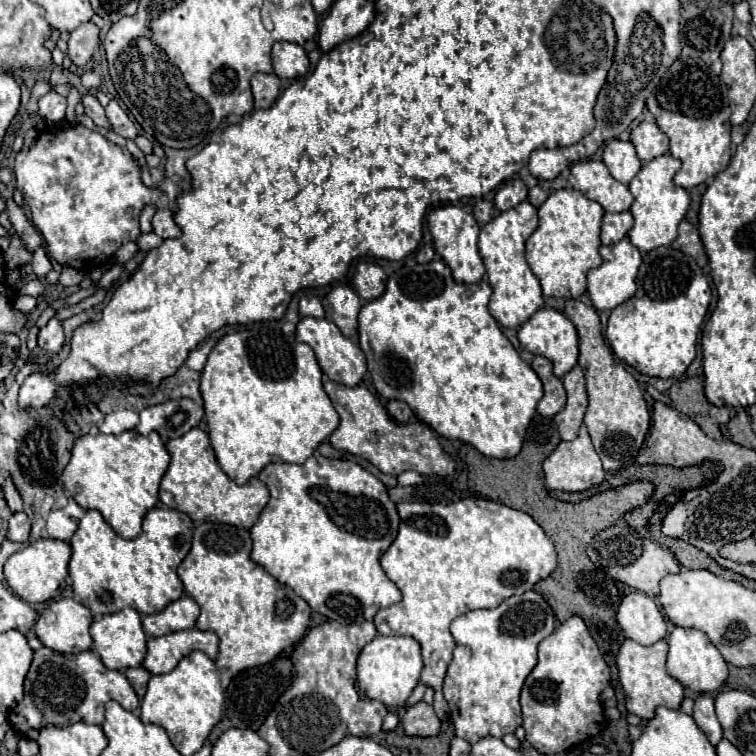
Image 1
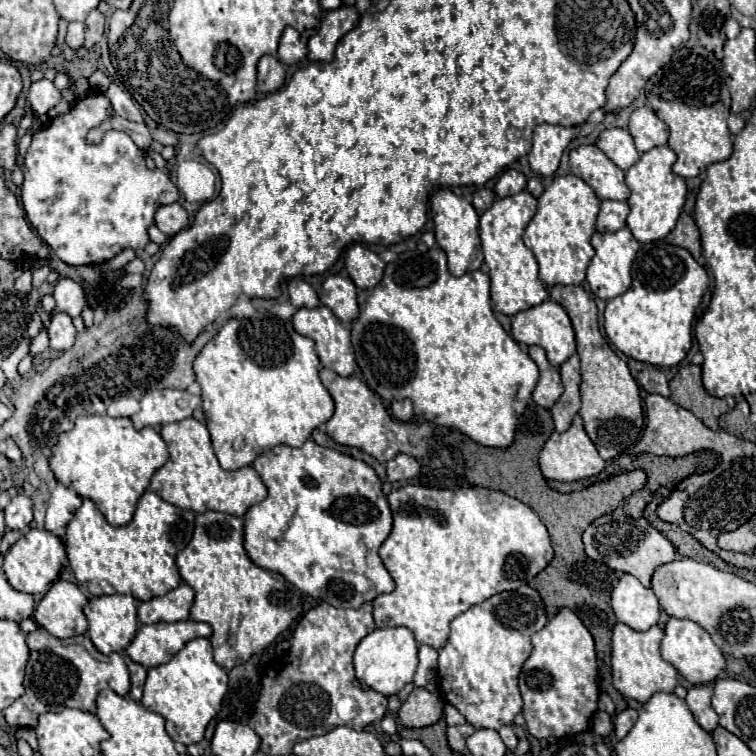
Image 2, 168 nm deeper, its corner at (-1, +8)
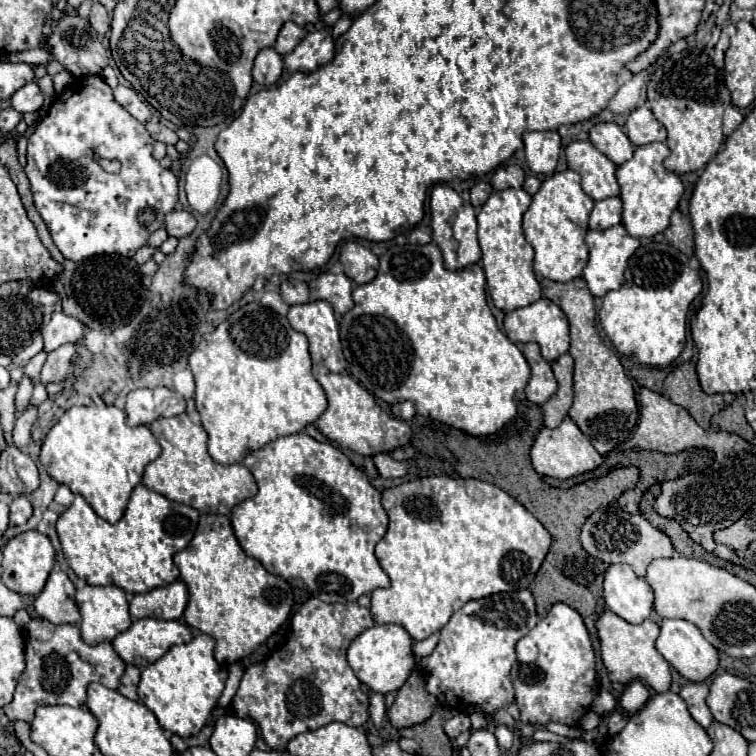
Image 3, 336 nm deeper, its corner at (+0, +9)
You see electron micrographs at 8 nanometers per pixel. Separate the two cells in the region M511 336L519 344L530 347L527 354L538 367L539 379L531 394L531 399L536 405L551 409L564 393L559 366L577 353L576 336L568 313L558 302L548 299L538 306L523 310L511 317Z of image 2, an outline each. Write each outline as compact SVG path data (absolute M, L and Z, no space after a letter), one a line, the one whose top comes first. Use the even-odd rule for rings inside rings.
M548 299L538 306L523 310L511 317L511 336L519 344L540 346L546 351L546 356L555 367L564 364L568 358L577 353L577 342L568 313L558 302Z
M532 345L527 354L536 363L539 371L538 383L531 394L531 399L536 405L551 409L564 393L559 367L549 362L546 351L540 346Z

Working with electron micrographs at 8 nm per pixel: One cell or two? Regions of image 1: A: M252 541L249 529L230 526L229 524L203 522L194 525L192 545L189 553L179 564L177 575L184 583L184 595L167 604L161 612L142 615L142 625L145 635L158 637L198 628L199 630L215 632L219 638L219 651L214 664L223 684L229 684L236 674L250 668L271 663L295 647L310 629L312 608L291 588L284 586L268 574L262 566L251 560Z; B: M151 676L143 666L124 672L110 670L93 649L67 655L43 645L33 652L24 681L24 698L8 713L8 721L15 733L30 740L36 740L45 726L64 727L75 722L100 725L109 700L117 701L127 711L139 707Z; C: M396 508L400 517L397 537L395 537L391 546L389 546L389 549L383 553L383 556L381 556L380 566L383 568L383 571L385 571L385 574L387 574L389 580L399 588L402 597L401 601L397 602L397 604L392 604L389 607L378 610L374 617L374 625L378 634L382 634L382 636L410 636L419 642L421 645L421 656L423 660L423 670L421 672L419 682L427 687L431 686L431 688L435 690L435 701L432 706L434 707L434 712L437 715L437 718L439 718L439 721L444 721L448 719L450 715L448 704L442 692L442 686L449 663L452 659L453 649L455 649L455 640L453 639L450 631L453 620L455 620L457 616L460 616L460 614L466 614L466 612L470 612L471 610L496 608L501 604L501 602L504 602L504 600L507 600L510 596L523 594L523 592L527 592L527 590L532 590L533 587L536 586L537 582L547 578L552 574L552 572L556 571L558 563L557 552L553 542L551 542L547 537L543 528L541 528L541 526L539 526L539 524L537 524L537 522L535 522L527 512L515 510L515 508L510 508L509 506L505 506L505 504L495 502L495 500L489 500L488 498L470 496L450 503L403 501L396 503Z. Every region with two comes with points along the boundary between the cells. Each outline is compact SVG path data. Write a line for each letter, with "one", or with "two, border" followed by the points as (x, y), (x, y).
A: two, border (185, 594), (198, 606), (199, 613), (194, 624), (196, 627)
B: two, border (124, 672), (130, 686), (140, 700)
C: one

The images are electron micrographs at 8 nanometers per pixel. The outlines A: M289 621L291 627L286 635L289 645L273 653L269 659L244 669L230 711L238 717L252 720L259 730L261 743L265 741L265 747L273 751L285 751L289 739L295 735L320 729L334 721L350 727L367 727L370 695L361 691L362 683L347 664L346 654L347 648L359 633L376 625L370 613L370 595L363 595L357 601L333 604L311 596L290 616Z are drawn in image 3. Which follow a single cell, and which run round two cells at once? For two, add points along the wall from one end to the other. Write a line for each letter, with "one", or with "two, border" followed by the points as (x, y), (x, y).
A: one

